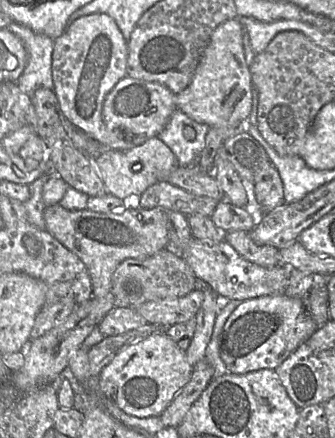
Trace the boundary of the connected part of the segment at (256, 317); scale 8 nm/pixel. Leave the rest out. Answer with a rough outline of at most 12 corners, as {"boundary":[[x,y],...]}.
{"boundary":[[306,299],[240,302],[220,336],[230,373],[275,370],[317,330]]}

